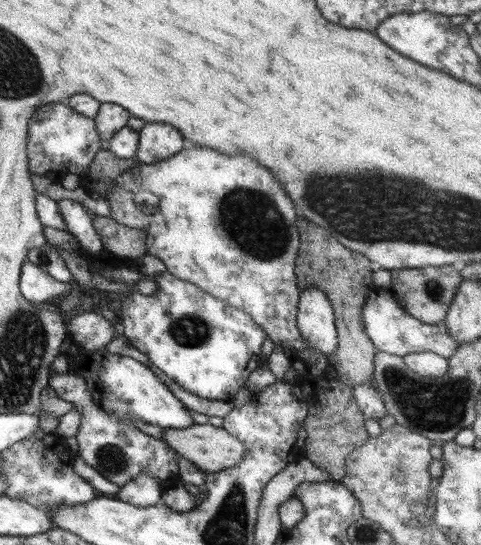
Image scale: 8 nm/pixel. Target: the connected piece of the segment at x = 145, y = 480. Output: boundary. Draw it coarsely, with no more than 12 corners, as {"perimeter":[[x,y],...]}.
{"perimeter":[[148,473],[122,486],[115,498],[145,508],[162,502],[160,481]]}

